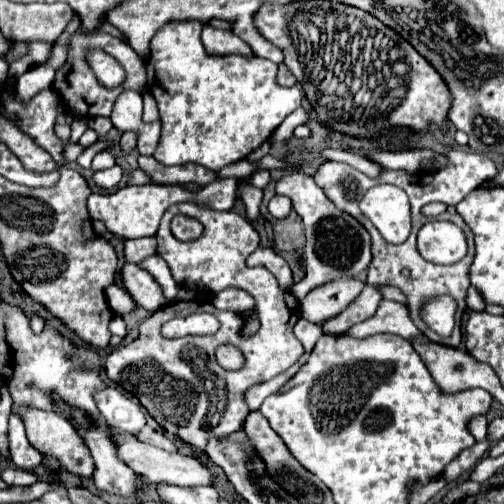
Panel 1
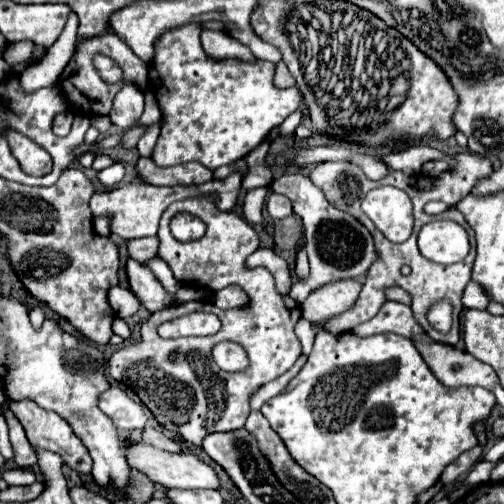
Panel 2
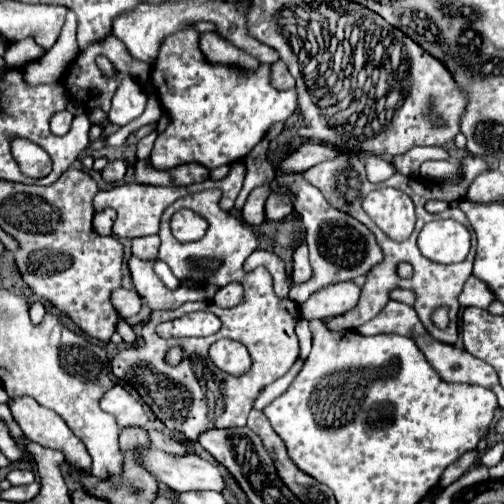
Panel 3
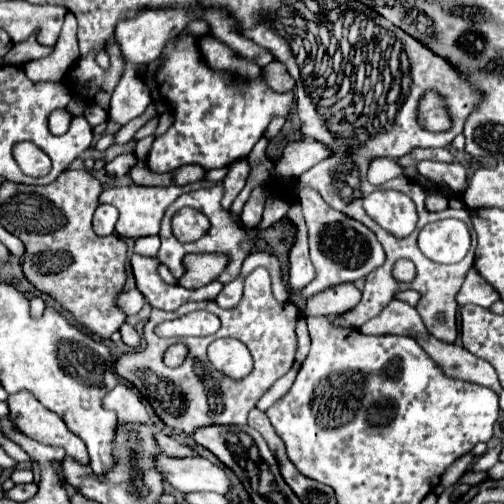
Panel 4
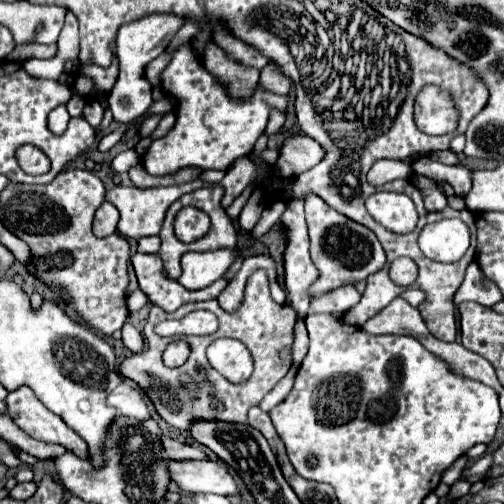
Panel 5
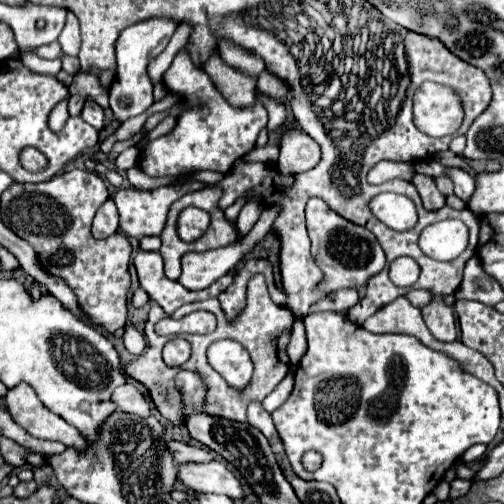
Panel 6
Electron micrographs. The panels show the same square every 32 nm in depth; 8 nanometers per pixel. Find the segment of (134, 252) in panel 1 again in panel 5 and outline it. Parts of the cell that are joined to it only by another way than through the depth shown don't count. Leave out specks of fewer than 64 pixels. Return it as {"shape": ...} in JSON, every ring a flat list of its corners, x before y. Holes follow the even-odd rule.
{"shape":[[146,236,138,240,138,252,142,254,156,254,160,248,160,238,158,236]]}

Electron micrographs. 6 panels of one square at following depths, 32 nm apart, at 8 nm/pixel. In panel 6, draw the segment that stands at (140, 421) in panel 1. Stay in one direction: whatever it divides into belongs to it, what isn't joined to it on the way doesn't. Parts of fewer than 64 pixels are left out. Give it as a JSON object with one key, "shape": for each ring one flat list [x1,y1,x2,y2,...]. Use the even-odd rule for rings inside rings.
{"shape":[[132,382,118,386,112,392,112,402,126,414,134,414,134,416,140,416,140,418,150,416,150,406,148,406,146,396]]}

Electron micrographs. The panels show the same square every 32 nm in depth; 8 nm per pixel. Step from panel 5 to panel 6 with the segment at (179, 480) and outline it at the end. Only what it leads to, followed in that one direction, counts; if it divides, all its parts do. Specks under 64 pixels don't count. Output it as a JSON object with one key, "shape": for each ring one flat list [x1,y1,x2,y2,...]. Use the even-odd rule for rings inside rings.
{"shape":[[202,462,202,464,176,464,178,480,190,492,212,492,224,494,230,498,242,498,242,486,236,476,220,462]]}

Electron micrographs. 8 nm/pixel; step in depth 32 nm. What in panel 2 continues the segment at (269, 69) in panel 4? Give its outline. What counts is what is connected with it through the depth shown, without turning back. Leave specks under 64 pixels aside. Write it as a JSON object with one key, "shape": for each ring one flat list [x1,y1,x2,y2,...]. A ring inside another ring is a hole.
{"shape":[[278,62,278,68,276,68,276,76,274,76,274,80,276,80,276,86,278,86,278,88,288,88,288,86,294,84,294,78,290,76,290,72,288,72,288,68,286,68,284,62]]}

